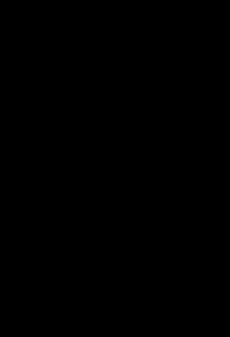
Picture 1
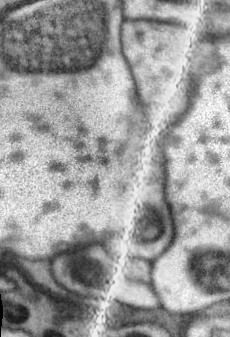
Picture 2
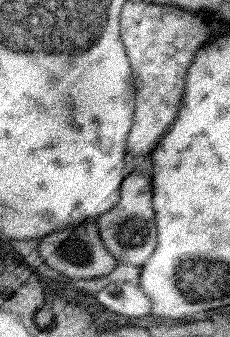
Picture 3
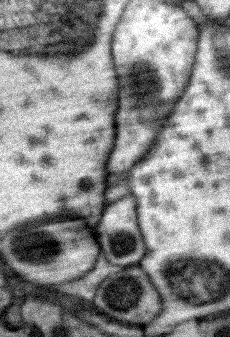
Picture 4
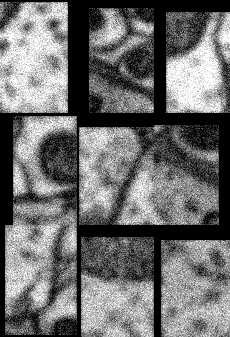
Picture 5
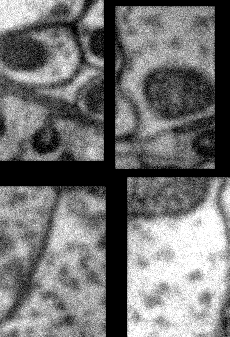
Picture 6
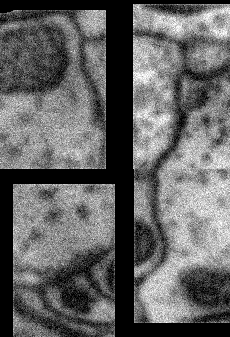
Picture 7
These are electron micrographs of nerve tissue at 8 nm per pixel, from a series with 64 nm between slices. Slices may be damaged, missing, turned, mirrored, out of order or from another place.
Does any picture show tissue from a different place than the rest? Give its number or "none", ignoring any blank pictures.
none

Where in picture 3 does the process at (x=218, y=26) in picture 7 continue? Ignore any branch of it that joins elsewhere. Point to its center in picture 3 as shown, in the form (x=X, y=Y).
(x=229, y=2)

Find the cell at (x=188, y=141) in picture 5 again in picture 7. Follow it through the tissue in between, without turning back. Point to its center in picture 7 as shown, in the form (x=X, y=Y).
(x=75, y=298)

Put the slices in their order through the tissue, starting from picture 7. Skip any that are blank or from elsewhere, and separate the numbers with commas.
7, 2, 3, 5, 6, 4

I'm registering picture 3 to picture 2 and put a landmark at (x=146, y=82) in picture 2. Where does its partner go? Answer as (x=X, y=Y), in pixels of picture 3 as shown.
(x=142, y=65)

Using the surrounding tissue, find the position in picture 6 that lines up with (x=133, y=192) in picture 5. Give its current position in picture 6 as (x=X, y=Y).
(x=52, y=241)

